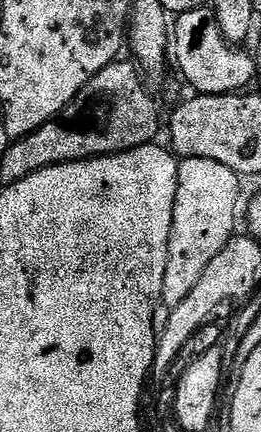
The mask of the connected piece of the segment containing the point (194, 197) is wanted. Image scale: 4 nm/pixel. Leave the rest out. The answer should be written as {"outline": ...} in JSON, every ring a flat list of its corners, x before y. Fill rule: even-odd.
{"outline":[[211,158,181,159,177,166,175,212,168,239,168,265,163,281,162,304,173,310,195,289,203,270,236,234,235,215,241,191,241,177]]}

